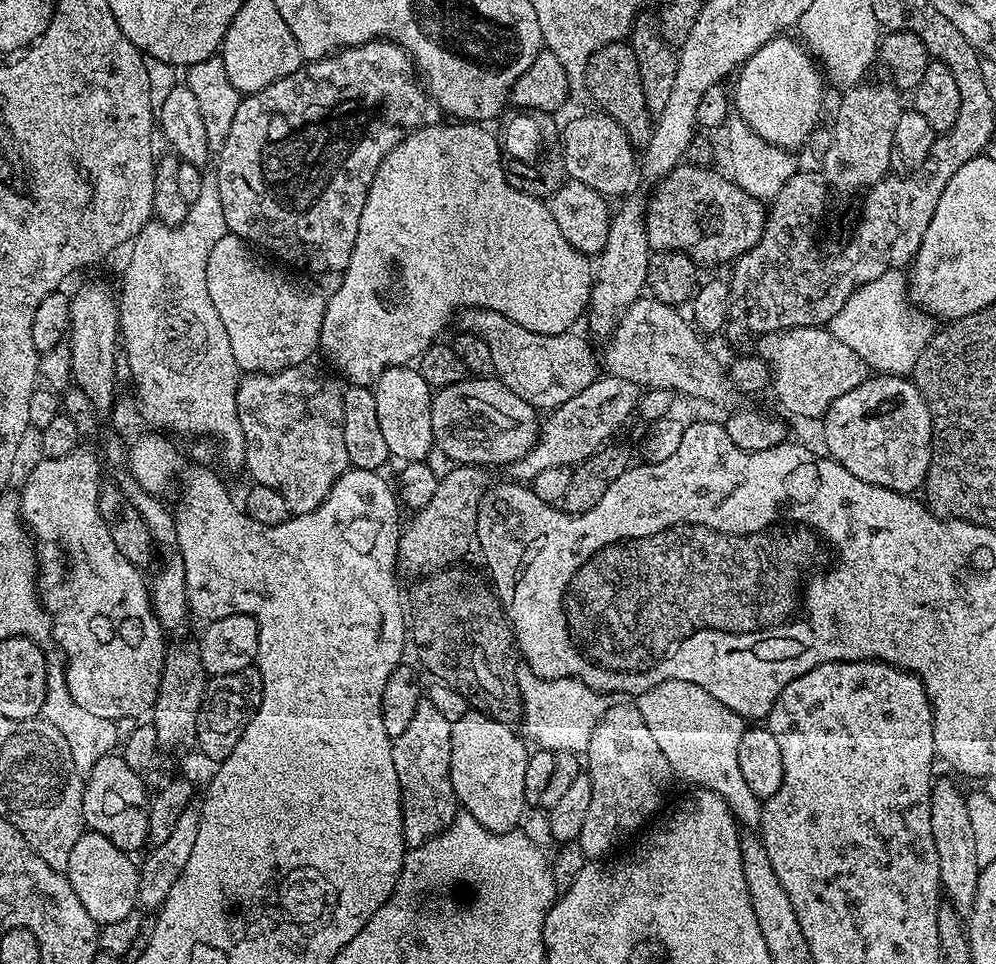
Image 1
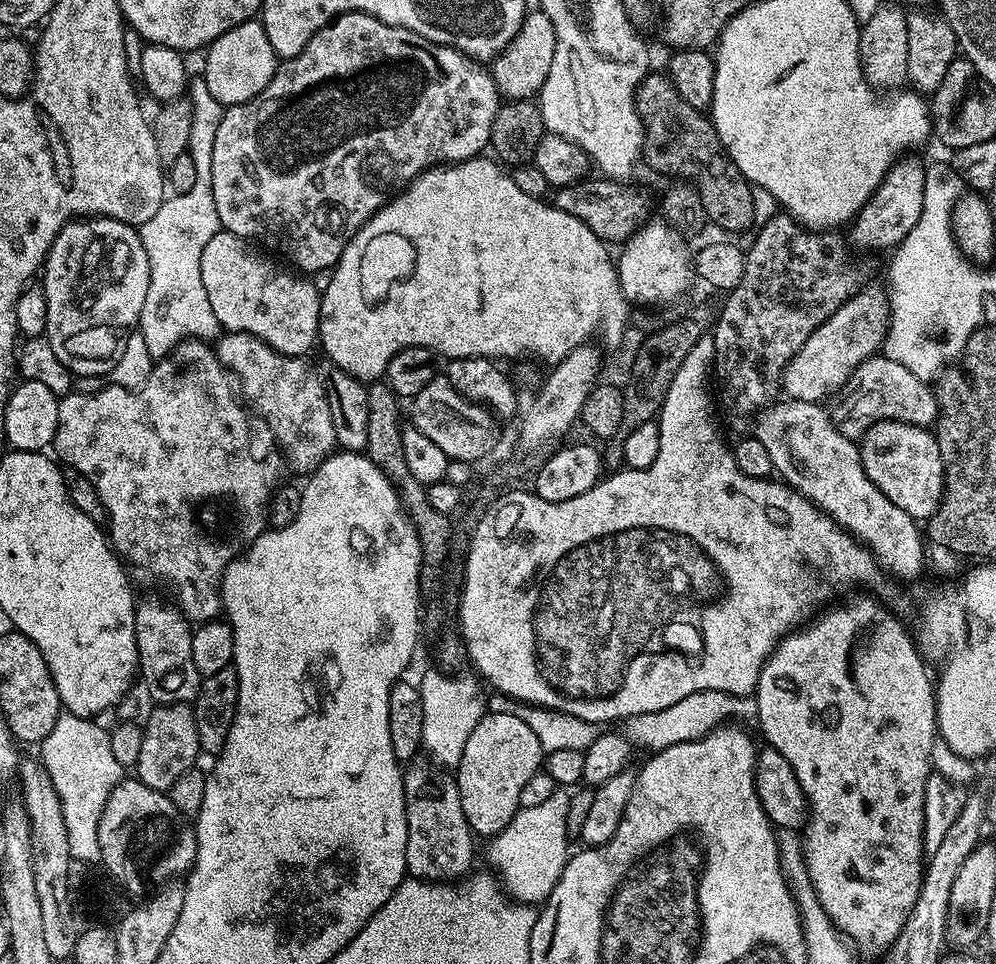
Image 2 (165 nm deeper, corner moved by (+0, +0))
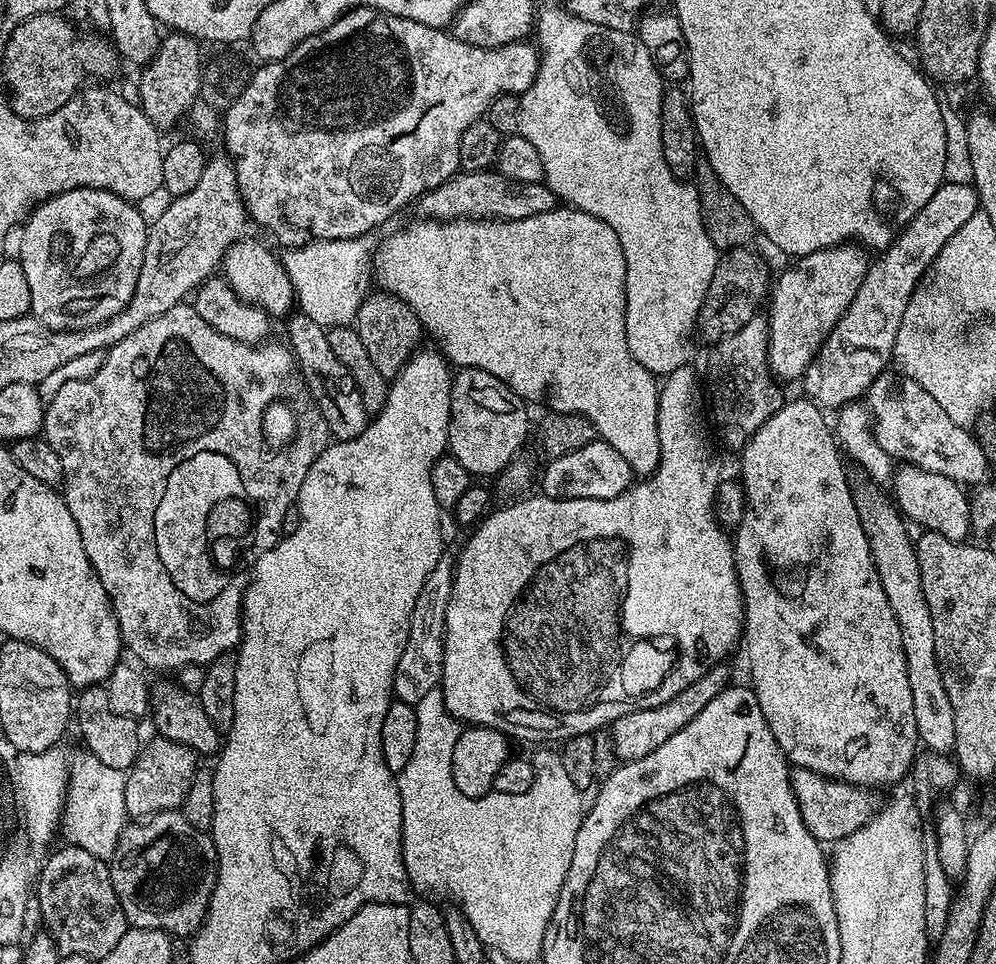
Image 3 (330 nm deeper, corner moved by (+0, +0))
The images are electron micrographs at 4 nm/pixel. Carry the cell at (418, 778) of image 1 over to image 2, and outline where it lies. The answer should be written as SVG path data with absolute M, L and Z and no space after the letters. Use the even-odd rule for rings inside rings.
M428 768L404 772L406 802L407 875L429 882L456 882L473 871L472 840L474 833L462 810L459 788L451 775L436 776Z

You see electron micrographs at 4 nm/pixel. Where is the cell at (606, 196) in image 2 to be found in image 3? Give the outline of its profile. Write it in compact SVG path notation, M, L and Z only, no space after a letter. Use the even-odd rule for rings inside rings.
M461 170L442 186L425 192L418 201L419 215L430 220L459 220L461 218L487 218L490 220L521 220L534 218L534 214L550 212L558 199L543 182L522 182L506 178L495 170L467 172Z

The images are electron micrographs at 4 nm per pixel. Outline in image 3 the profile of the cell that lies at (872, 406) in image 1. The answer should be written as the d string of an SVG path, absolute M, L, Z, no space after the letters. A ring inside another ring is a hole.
M904 464L895 469L895 484L894 503L913 525L915 525L914 523L921 524L919 526L921 529L937 532L951 540L964 542L969 539L972 532L970 496L961 485L955 484L953 480L942 474L922 470L913 464Z

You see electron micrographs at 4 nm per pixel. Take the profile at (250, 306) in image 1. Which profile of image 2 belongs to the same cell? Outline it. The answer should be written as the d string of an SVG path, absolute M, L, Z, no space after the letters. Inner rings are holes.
M223 230L206 242L206 250L202 250L202 286L206 286L214 318L218 318L221 329L262 338L283 356L307 357L318 340L321 289L315 288L307 275L279 268L263 256L263 251L255 250L260 251L242 237Z

